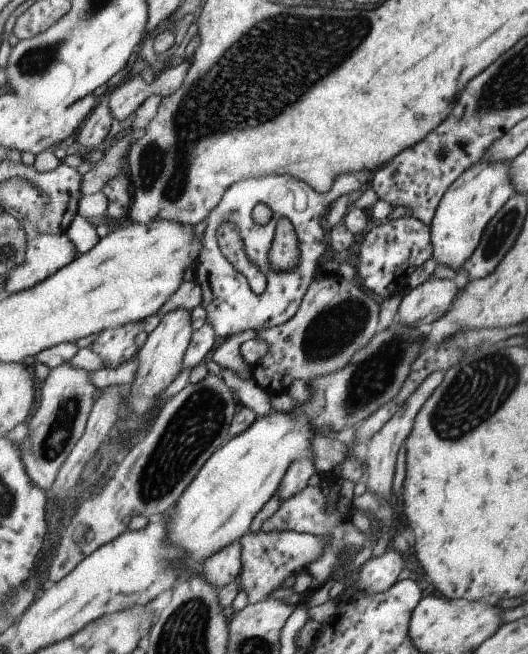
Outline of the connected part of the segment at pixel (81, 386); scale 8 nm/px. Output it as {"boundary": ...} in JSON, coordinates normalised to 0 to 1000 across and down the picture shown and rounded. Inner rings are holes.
{"boundary":[[[125,554],[97,564],[76,598],[76,618],[57,642],[55,665],[36,682],[63,737],[97,749],[119,711],[161,664],[184,593],[172,584],[172,567]]]}

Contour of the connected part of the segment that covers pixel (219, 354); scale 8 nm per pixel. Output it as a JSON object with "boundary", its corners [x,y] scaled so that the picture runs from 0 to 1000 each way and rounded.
{"boundary":[[[479,508],[453,509],[434,515],[407,535],[402,544],[420,564],[436,566],[466,583],[475,583],[481,578],[479,560],[460,547],[456,529],[473,517],[479,517]]]}

